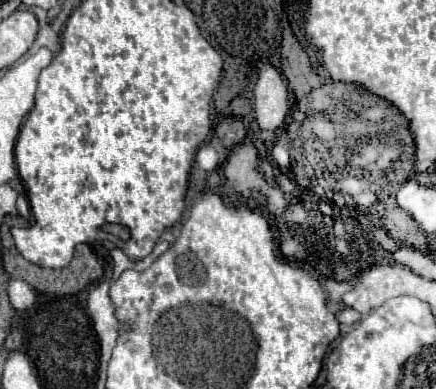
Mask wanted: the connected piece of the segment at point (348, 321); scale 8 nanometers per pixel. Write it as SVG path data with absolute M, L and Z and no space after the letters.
M344 308L344 310L340 310L338 314L336 314L336 318L342 322L342 324L346 324L346 326L352 326L352 324L356 324L362 316L354 310L354 308Z

